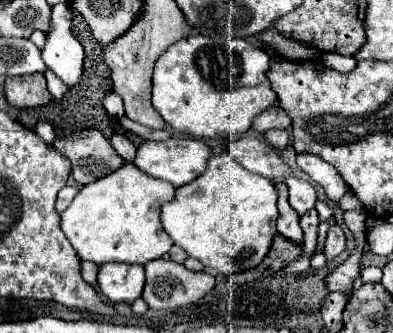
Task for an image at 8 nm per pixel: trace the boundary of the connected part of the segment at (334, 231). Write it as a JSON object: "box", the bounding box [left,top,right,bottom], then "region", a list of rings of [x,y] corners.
{"box":[325,225,345,261],"region":[[[333,225],[329,229],[329,233],[327,233],[327,239],[325,239],[325,255],[327,255],[327,261],[333,261],[343,251],[345,251],[345,233],[343,233],[343,229],[339,225]]]}

